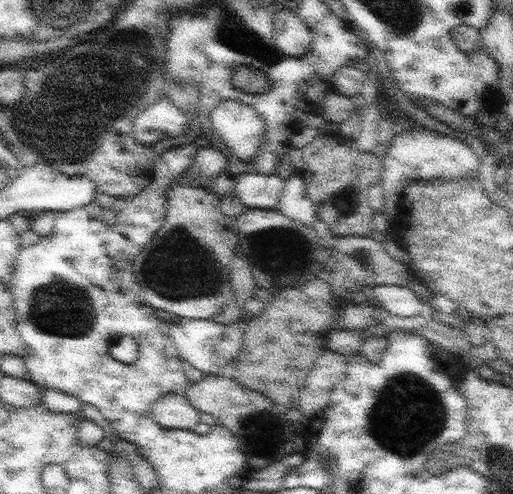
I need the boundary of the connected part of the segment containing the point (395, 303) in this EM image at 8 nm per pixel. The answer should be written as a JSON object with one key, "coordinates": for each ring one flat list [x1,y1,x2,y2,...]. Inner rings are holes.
{"coordinates":[[409,285,377,286,373,288,371,297,391,315,410,317,425,312,421,297]]}

